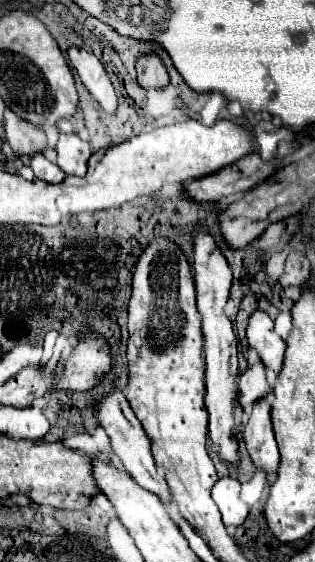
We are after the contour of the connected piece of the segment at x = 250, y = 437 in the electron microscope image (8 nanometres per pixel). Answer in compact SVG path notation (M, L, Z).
M265 397L253 403L253 411L249 423L243 431L247 451L255 467L265 469L269 475L279 467L279 447L273 435L273 421L271 421L271 405Z

